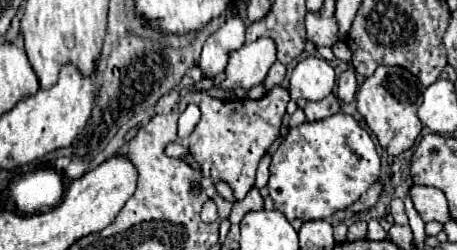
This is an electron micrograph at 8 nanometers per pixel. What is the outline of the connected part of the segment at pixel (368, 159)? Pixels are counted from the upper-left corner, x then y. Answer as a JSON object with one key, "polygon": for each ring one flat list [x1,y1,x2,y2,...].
{"polygon":[[334,114,334,116,330,116,330,118,326,118,326,120,318,120,318,122,304,122,304,124,300,124,300,126,296,126,296,128,290,128,290,132,288,132,288,136,282,140,282,144,278,146,278,150,274,152,274,156,272,156,272,166,270,166,270,180,268,180,268,190,270,190,270,196,272,196,272,200,274,200,274,206,276,206,276,210,280,210,290,222,294,220,294,218,300,218,300,220,326,220,326,218,330,218,334,212,338,212,338,210,344,210,344,208,348,208,352,202,356,202,376,180,378,180,378,176,380,176,380,156,376,154,376,148,374,148,374,142,372,142,372,138,368,136,368,132,364,130,364,128,360,128,358,126,358,122,352,118,352,116,348,116,348,114]]}

